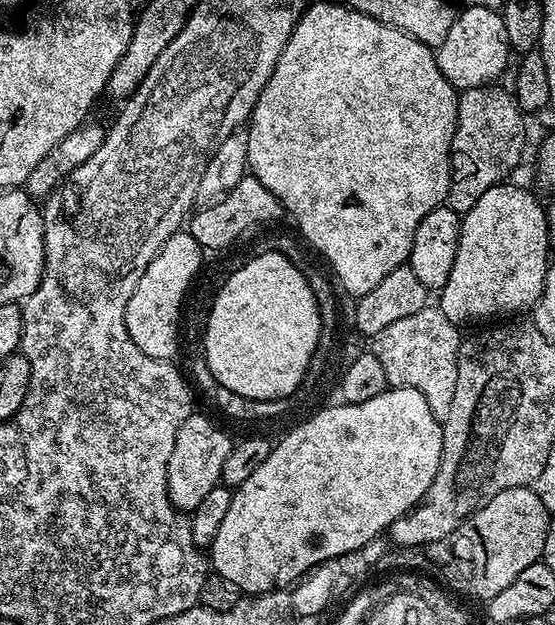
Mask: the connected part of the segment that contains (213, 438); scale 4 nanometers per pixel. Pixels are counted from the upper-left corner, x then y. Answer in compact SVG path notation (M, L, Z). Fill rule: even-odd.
M192 412L181 424L177 440L173 444L173 456L169 456L167 491L169 500L178 510L193 512L205 500L213 487L220 485L221 468L225 468L225 456L229 456L233 438L219 426L214 426L205 415Z

